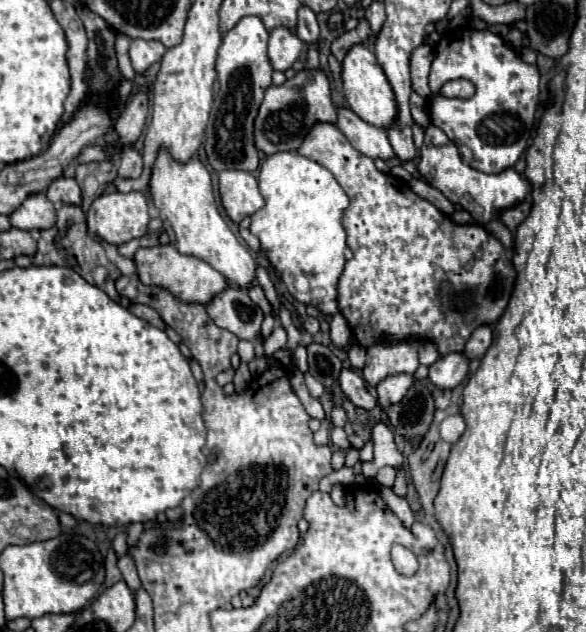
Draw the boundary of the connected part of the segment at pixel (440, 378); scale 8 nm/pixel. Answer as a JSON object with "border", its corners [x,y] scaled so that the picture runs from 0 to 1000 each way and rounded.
{"border":[[[770,559],[746,568],[732,581],[732,600],[746,616],[776,616],[800,587],[800,571],[790,559]]]}

